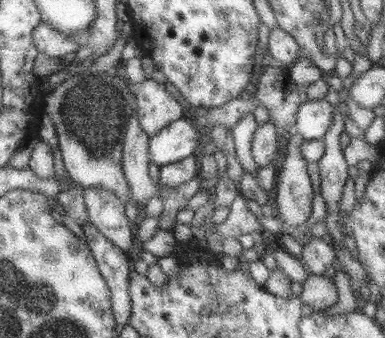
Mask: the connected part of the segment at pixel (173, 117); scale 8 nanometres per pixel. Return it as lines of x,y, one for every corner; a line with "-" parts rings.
149,79
138,87
137,95
139,118
152,138
188,116
185,106
171,95
165,83

